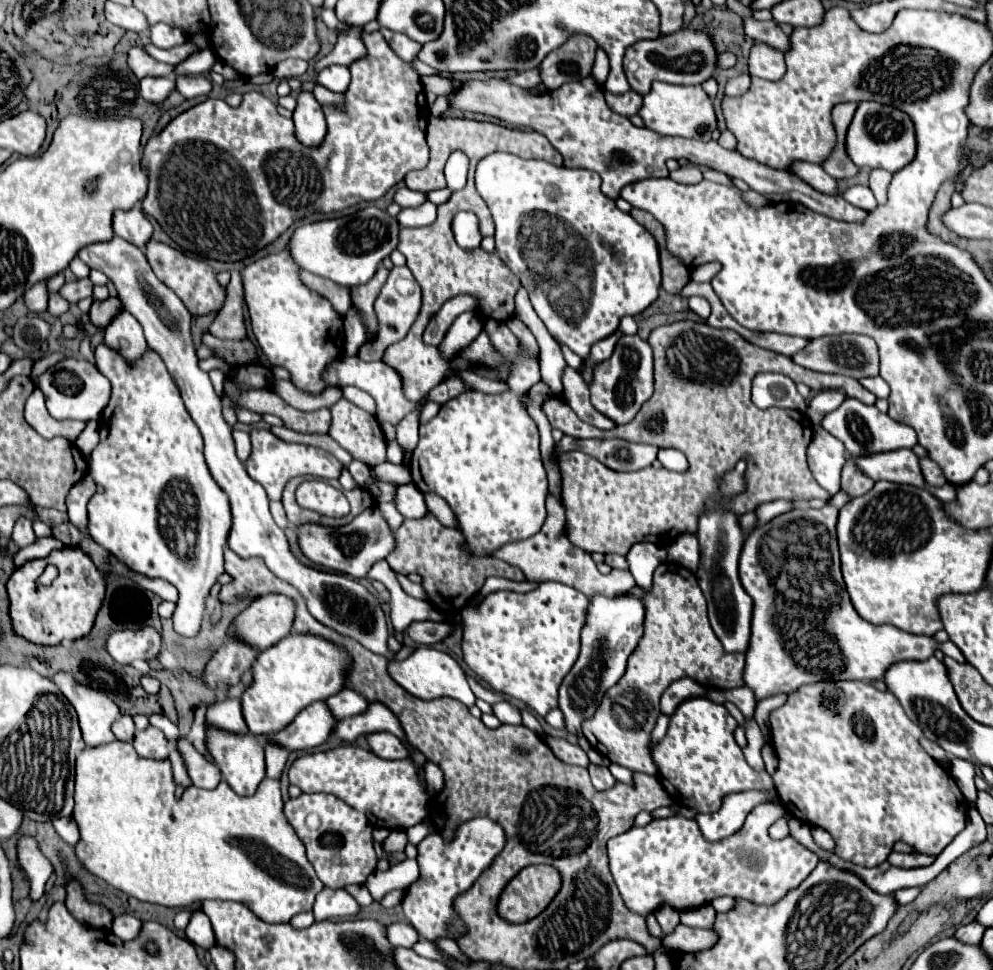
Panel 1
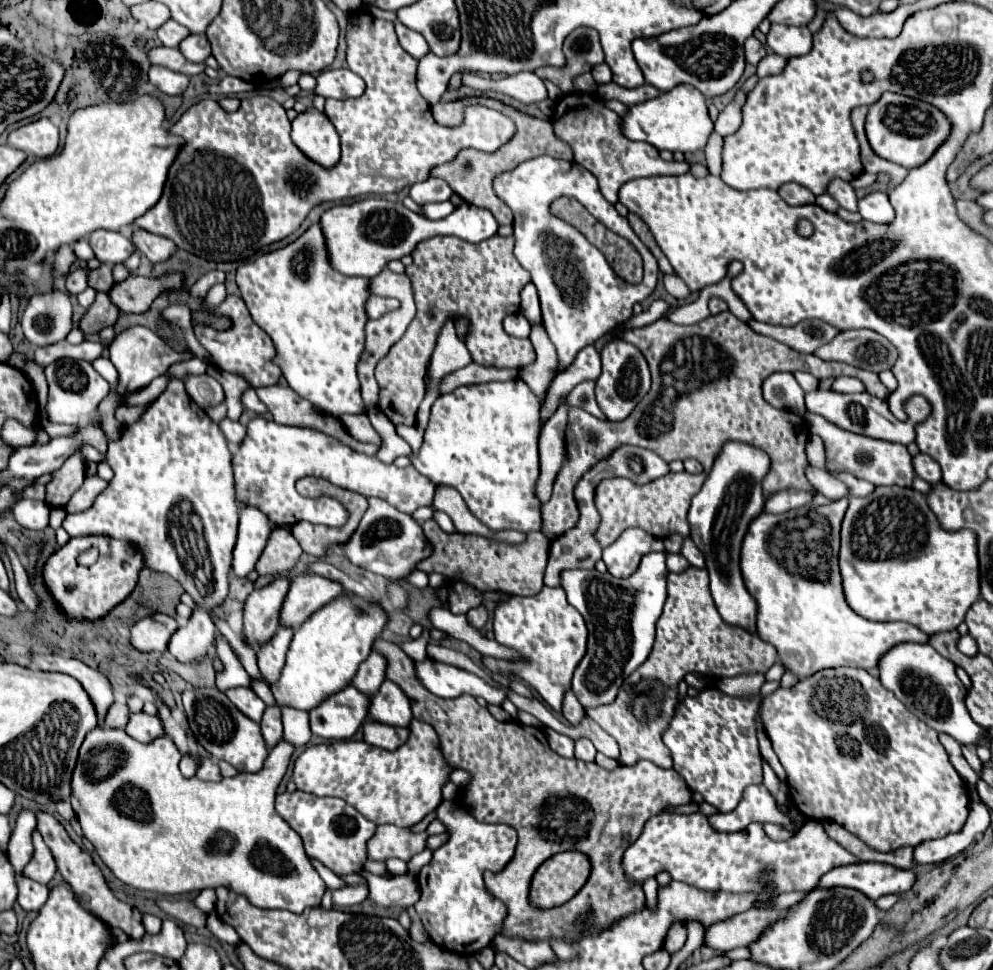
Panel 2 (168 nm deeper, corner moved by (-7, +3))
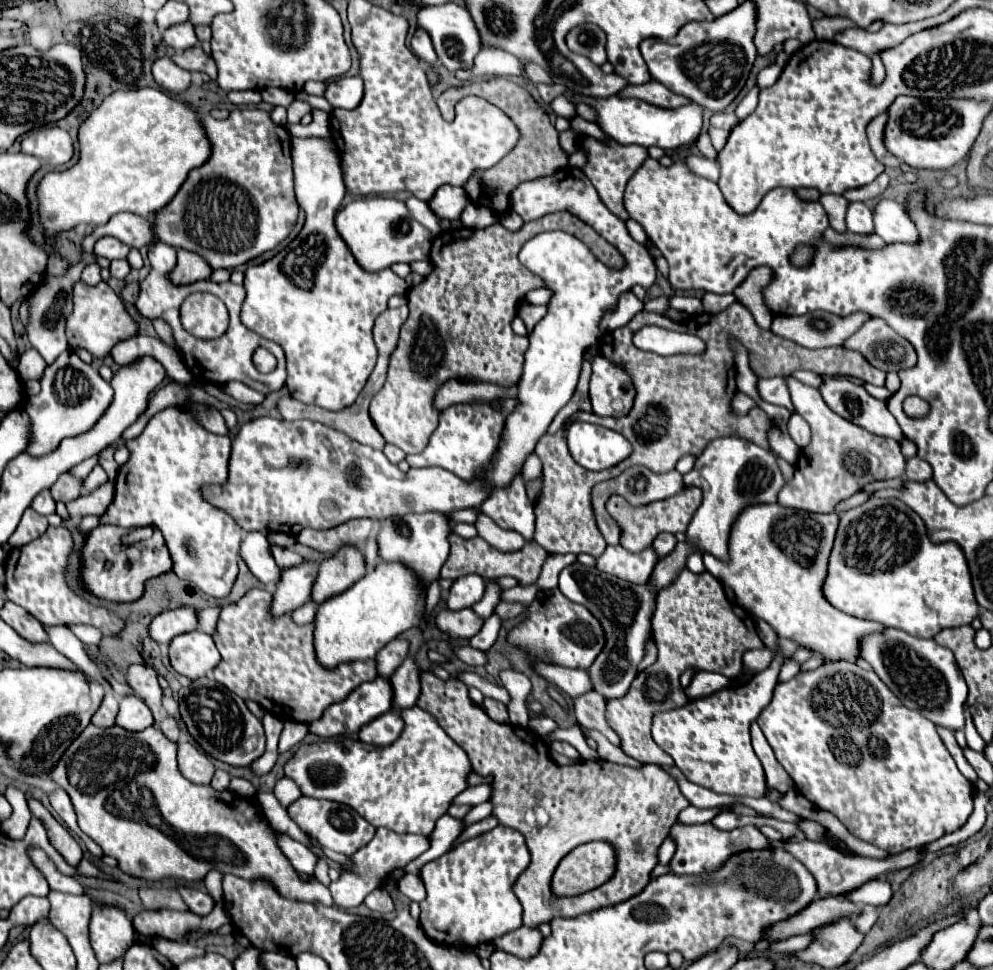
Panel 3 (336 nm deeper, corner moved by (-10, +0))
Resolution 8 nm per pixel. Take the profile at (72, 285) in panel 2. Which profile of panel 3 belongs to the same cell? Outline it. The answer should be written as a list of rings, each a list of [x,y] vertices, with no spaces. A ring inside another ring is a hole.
[[[93,262],[89,266],[85,266],[83,274],[81,274],[81,282],[89,284],[89,286],[97,286],[101,282],[101,274],[99,274],[99,266]]]

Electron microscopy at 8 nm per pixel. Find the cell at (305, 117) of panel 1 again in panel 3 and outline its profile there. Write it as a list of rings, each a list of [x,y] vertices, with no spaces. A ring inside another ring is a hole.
[[[293,138],[291,158],[295,170],[295,196],[301,210],[305,210],[305,226],[301,234],[271,260],[249,266],[245,270],[245,290],[247,298],[241,308],[241,322],[257,332],[259,336],[277,342],[287,356],[287,388],[293,398],[315,404],[325,410],[345,410],[355,404],[359,392],[363,390],[375,360],[377,348],[373,342],[373,322],[387,308],[387,300],[395,294],[407,292],[407,282],[399,278],[391,268],[381,272],[363,272],[363,268],[353,260],[349,248],[335,232],[335,212],[343,202],[345,184],[341,178],[339,152],[331,138]]]

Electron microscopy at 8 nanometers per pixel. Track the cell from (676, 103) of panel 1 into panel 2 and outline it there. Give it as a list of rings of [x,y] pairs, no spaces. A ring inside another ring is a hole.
[[[678,85],[672,91],[662,93],[662,97],[650,99],[628,107],[628,113],[622,117],[622,133],[632,141],[646,141],[656,149],[668,151],[698,151],[704,149],[708,135],[714,131],[714,123],[708,117],[706,99],[690,85]]]

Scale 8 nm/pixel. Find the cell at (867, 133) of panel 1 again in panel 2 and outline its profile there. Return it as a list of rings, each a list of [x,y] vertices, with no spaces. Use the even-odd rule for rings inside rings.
[[[884,93],[880,101],[876,101],[866,117],[866,135],[872,145],[872,149],[892,163],[898,163],[902,167],[920,167],[926,163],[938,145],[946,141],[950,135],[950,121],[946,121],[946,115],[940,113],[940,109],[930,107],[924,101],[900,95],[900,93]]]

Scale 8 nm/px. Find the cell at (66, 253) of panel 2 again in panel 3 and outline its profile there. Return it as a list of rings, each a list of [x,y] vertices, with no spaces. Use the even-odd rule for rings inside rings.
[[[117,214],[113,216],[113,220],[109,220],[109,224],[95,228],[91,236],[85,236],[85,240],[81,242],[83,252],[91,254],[95,240],[99,240],[105,234],[125,242],[131,248],[143,248],[149,242],[153,242],[153,236],[149,230],[149,218],[139,220],[139,216],[133,216],[133,214]]]

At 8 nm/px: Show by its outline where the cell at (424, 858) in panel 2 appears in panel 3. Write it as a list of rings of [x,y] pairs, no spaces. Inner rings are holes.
[[[493,815],[485,818],[482,821],[479,821],[475,824],[472,824],[471,826],[469,826],[469,828],[466,828],[461,833],[461,835],[458,837],[458,839],[454,842],[452,849],[455,848],[461,842],[464,842],[470,838],[477,837],[489,830],[492,830],[498,824],[499,824],[498,820]]]

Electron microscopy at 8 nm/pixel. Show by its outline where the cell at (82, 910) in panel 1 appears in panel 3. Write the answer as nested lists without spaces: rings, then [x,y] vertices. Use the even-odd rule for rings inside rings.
[[[29,798],[27,804],[29,804],[31,814],[37,816],[37,818],[41,820],[41,824],[45,826],[51,846],[67,860],[67,864],[77,866],[77,864],[83,860],[83,852],[81,852],[81,846],[75,842],[75,838],[67,832],[67,828],[61,826],[61,824],[51,816],[51,812],[49,812],[39,800]]]

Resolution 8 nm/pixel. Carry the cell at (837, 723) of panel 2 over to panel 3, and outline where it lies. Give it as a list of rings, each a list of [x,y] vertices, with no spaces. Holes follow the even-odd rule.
[[[845,662],[823,664],[817,670],[805,672],[805,674],[799,672],[793,680],[775,686],[773,700],[761,710],[757,724],[761,726],[767,742],[771,744],[777,760],[781,762],[781,766],[793,778],[795,790],[799,794],[803,794],[809,802],[813,802],[821,810],[835,814],[853,836],[857,836],[869,844],[875,844],[883,850],[887,850],[889,854],[899,854],[899,852],[905,852],[909,848],[919,848],[919,846],[925,846],[925,844],[945,836],[945,834],[951,834],[951,832],[959,830],[973,812],[973,798],[971,798],[973,796],[973,784],[955,766],[949,750],[945,748],[941,736],[937,734],[937,726],[929,720],[925,720],[919,712],[913,712],[907,706],[903,706],[901,700],[897,700],[893,696],[893,692],[879,680],[879,676],[875,672],[867,672],[855,664],[845,664]]]

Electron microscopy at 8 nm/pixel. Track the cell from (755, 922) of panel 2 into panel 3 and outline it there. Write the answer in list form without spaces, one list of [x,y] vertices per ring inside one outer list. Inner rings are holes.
[[[837,896],[835,898],[815,898],[801,912],[769,926],[763,934],[763,940],[769,940],[769,942],[787,940],[791,936],[807,934],[813,928],[819,928],[821,924],[829,924],[829,920],[837,920],[837,916],[855,916],[855,914],[859,914],[859,908],[845,898],[843,900]]]

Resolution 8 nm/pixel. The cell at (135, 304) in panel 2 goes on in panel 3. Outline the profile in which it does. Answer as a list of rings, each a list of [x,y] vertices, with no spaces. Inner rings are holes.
[[[177,250],[177,266],[169,274],[169,280],[175,286],[187,286],[187,284],[195,284],[199,280],[207,280],[211,276],[211,272],[213,270],[209,268],[209,264],[205,264],[205,260],[201,260],[195,252]]]

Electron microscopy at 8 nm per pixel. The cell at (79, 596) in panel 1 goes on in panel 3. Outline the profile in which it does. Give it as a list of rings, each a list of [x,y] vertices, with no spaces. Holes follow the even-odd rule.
[[[97,526],[87,534],[81,550],[81,586],[91,596],[105,598],[107,602],[133,602],[143,594],[145,580],[171,570],[169,550],[165,548],[165,540],[161,534],[157,534],[157,530],[153,538],[135,544],[141,550],[139,562],[127,560],[125,556],[127,544],[123,542],[125,534],[129,534],[129,530],[113,528],[113,526]]]

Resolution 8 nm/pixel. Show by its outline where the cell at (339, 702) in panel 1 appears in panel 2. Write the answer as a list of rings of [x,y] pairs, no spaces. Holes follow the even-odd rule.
[[[372,651],[368,659],[360,665],[358,673],[354,675],[352,685],[366,695],[374,695],[384,679],[386,679],[386,657],[382,657],[382,653],[378,651]]]

